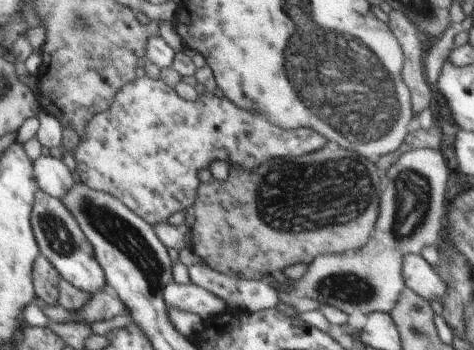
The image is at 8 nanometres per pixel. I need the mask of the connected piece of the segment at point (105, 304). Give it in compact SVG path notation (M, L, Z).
M101 290L100 293L91 295L91 298L83 304L81 310L75 311L75 318L85 322L87 325L93 322L101 322L102 320L111 320L122 314L125 307L120 297L111 290Z

